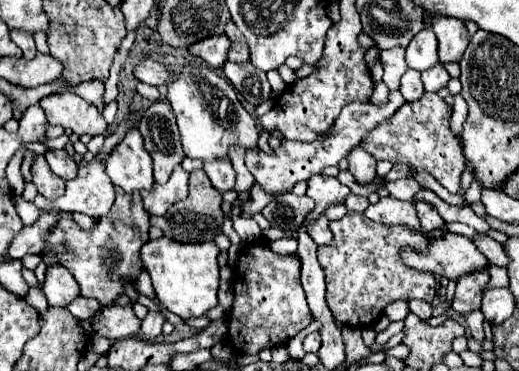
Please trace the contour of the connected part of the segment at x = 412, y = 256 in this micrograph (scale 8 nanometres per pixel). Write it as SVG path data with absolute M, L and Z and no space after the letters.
M446 232L428 240L428 248L418 252L410 246L400 248L402 262L418 272L432 272L446 278L460 278L472 270L488 266L488 260L478 252L470 238Z

